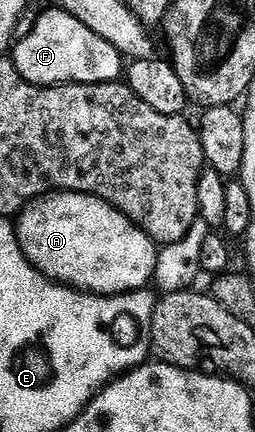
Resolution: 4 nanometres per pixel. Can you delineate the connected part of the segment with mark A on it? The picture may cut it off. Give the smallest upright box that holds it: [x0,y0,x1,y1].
[16,192,159,296]

